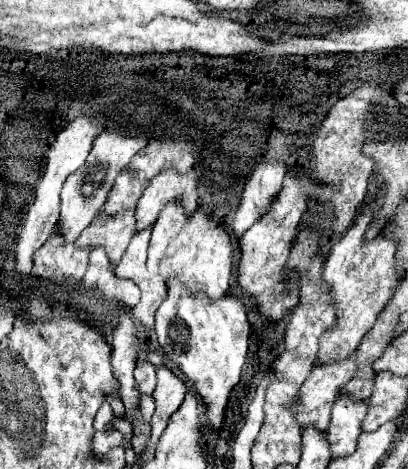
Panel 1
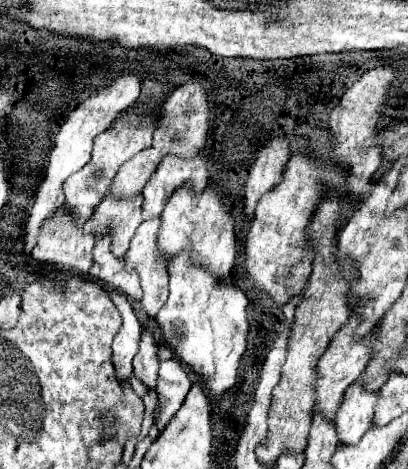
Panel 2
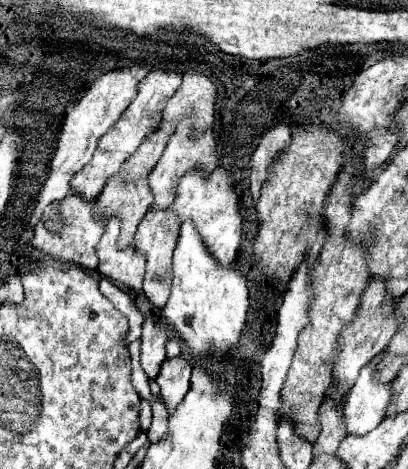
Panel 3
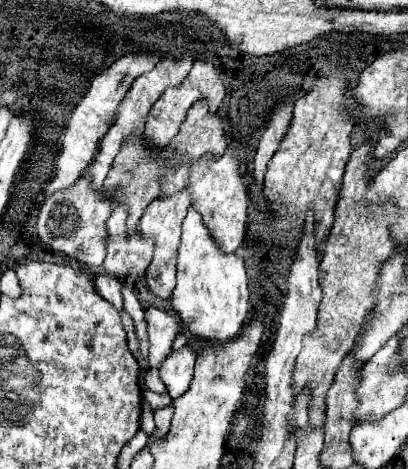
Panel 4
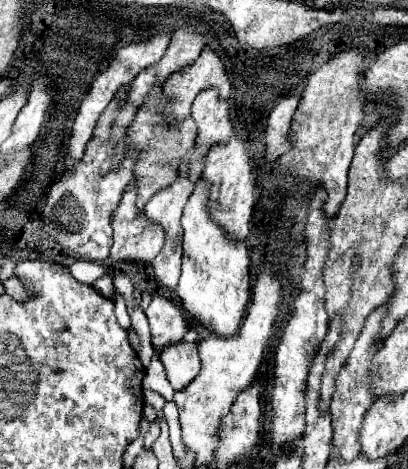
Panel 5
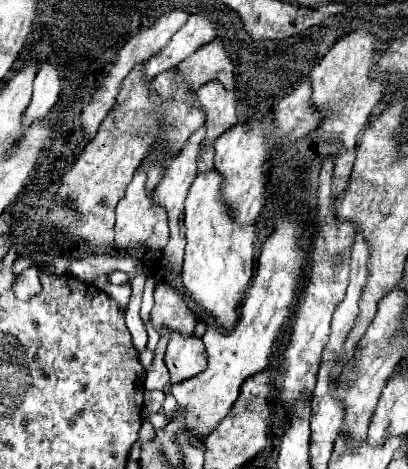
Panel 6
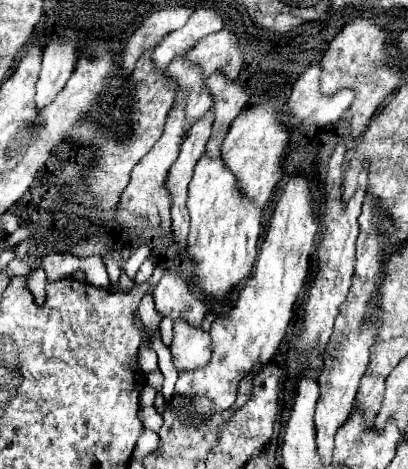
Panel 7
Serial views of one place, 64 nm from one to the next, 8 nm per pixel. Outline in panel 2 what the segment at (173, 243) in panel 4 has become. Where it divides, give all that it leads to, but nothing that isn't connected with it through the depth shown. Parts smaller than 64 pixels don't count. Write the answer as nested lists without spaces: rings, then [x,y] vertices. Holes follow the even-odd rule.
[[[160,216],[142,222],[126,252],[128,268],[136,268],[140,272],[144,290],[142,310],[148,314],[148,318],[154,318],[168,298],[168,262],[166,256],[158,252],[156,242],[160,222]]]

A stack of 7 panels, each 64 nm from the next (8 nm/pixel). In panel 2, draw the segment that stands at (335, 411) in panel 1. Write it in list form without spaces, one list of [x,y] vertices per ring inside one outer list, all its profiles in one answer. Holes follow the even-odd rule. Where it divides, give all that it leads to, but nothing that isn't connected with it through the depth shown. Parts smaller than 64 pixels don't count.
[[[364,374],[346,390],[344,402],[336,412],[336,428],[340,444],[356,444],[374,426],[378,392],[366,390],[362,378]]]

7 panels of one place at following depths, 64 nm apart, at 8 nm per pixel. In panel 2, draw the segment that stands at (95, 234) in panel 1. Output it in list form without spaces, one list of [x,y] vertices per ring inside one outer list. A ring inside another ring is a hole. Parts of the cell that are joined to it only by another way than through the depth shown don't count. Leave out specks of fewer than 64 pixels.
[[[108,192],[94,208],[94,214],[88,218],[84,228],[88,228],[88,232],[96,232],[98,236],[112,230],[112,252],[114,256],[124,256],[136,228],[142,224],[142,204],[142,192],[134,198],[116,198]]]

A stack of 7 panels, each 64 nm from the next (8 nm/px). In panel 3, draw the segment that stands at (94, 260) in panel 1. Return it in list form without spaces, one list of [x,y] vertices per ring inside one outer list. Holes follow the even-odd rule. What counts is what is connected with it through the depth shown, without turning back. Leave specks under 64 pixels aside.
[[[112,216],[108,218],[104,236],[100,240],[100,264],[98,272],[132,292],[142,292],[142,278],[144,278],[144,254],[134,248],[134,244],[120,248],[118,246],[120,236],[120,218]]]

